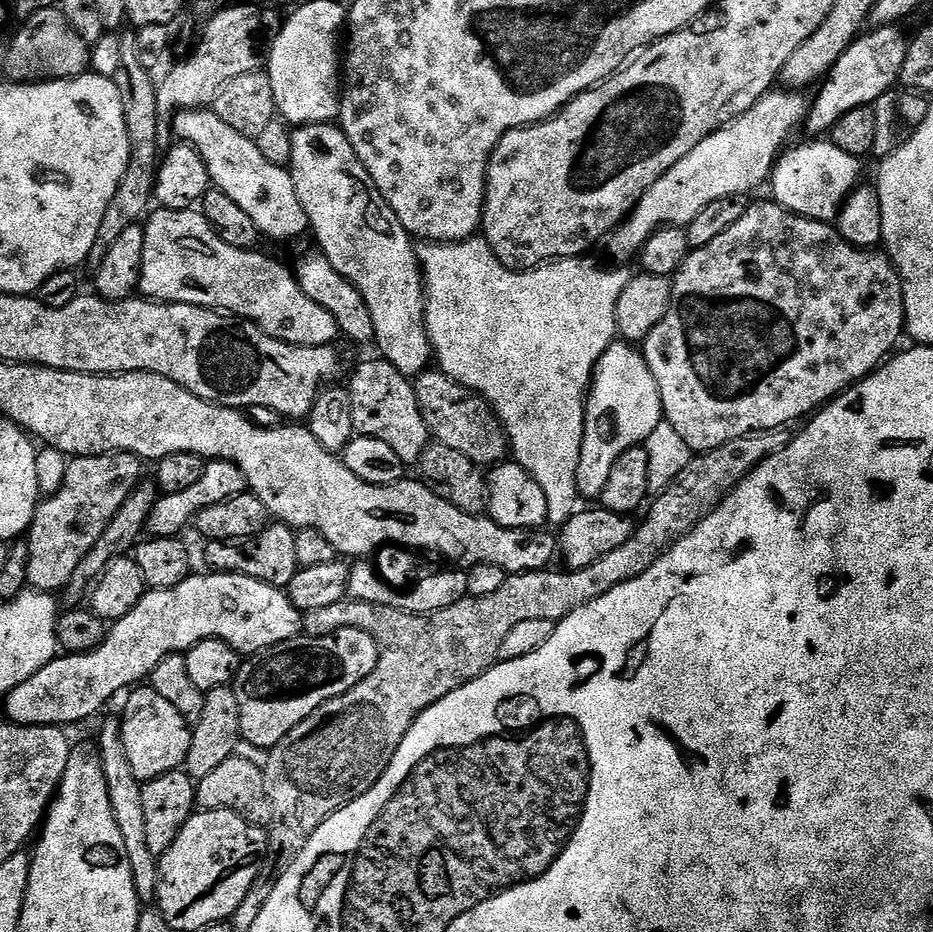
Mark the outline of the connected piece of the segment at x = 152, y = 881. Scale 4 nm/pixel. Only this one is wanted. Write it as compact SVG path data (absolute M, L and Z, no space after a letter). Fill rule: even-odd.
M115 719L106 721L104 729L100 732L98 755L102 774L106 778L106 790L110 794L110 810L114 810L114 822L118 822L118 830L122 830L122 842L126 842L126 858L130 858L130 870L134 874L134 890L141 905L151 905L156 898L156 887L160 877L158 857L150 854L150 846L146 846L146 818L142 815L140 789L142 781L134 778L134 770L130 770L130 764L126 762L126 750L122 750L120 726Z

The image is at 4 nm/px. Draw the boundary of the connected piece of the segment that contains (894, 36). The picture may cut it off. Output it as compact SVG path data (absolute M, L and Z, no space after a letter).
M896 26L872 28L857 36L846 54L838 58L832 71L819 85L820 93L817 94L816 101L811 101L808 110L806 128L812 132L831 133L832 127L836 125L838 118L842 118L842 114L855 108L875 105L876 100L882 98L882 94L892 91L901 79L910 43L909 37L904 37L900 30Z

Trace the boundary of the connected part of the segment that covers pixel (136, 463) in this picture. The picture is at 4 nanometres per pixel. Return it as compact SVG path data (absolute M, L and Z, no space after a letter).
M106 452L103 456L77 456L69 459L66 478L53 496L41 499L36 505L32 526L26 533L28 541L28 583L33 589L41 592L59 593L67 588L68 580L78 568L78 562L102 538L102 530L110 526L114 514L122 506L128 495L141 483L140 457L132 452Z

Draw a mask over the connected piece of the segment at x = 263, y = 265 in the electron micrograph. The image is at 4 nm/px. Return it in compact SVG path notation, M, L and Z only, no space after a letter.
M157 207L155 211L147 217L144 224L146 250L139 291L147 299L161 304L193 304L199 308L235 314L243 320L253 320L263 332L274 338L284 340L287 344L301 344L304 348L323 348L331 345L332 339L340 336L340 327L334 314L330 314L330 310L314 302L301 290L291 267L283 268L278 261L271 260L252 248L228 244L215 226L204 217L203 211L175 212L162 207Z

